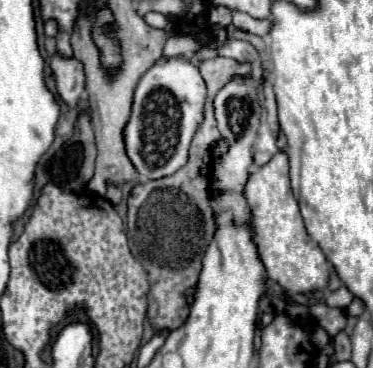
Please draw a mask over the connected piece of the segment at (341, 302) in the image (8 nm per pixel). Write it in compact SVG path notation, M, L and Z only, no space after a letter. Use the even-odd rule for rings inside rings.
M341 286L339 290L331 292L331 294L325 298L325 304L331 306L331 308L347 308L347 306L351 304L351 300L353 300L353 294L351 294L345 286Z

